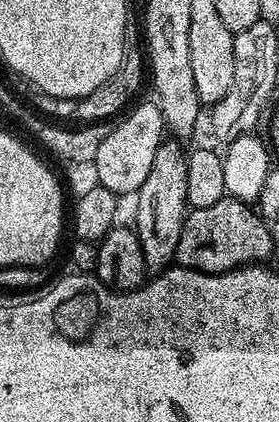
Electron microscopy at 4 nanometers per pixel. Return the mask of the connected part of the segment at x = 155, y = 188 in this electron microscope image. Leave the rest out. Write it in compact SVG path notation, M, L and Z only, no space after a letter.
M163 139L152 161L152 170L144 178L144 186L136 193L134 204L134 233L140 238L140 250L144 250L144 262L151 273L161 274L175 263L176 245L180 242L180 230L186 221L188 205L188 166L187 149L182 149L177 139Z

